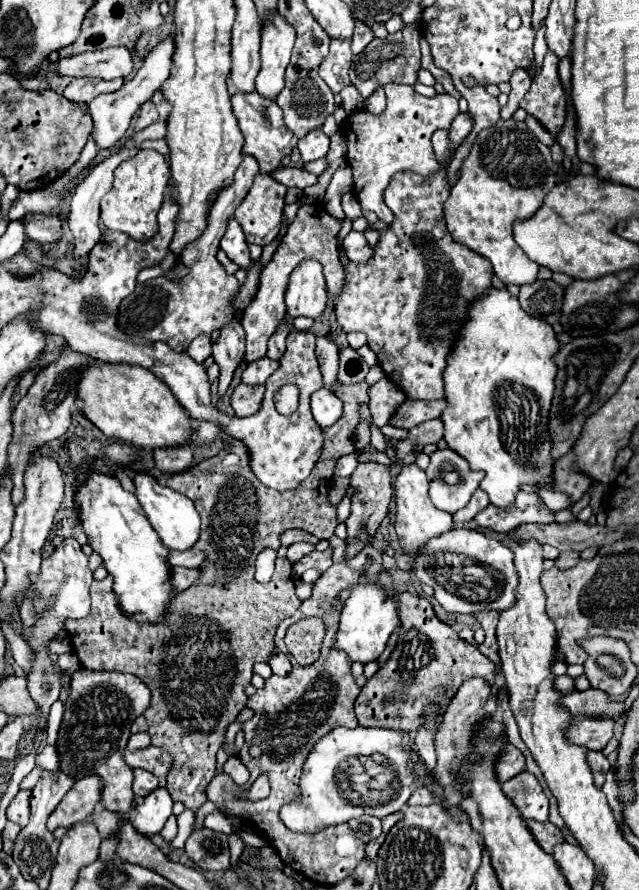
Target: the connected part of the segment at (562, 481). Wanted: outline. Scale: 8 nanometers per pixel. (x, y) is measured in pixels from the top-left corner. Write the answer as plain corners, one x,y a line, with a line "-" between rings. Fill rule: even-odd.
572,451
566,453
564,457
560,457
560,461
556,461
556,469
554,469
554,489
556,491
564,491
570,495
572,503
576,503
584,491
592,485
592,481
588,481
588,477
584,477
584,473
572,469

